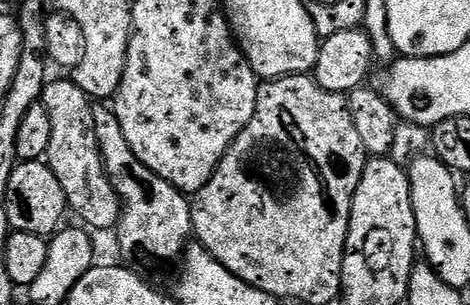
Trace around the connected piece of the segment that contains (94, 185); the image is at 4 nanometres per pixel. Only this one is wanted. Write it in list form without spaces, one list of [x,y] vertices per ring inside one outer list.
[[[52,79],[44,86],[42,103],[46,111],[50,111],[50,147],[46,163],[54,171],[54,175],[58,175],[58,183],[62,183],[69,210],[73,214],[76,212],[85,221],[81,222],[93,230],[111,230],[120,220],[122,206],[116,198],[116,192],[112,190],[112,184],[104,170],[104,161],[100,157],[92,122],[93,98],[84,94],[75,80]]]

